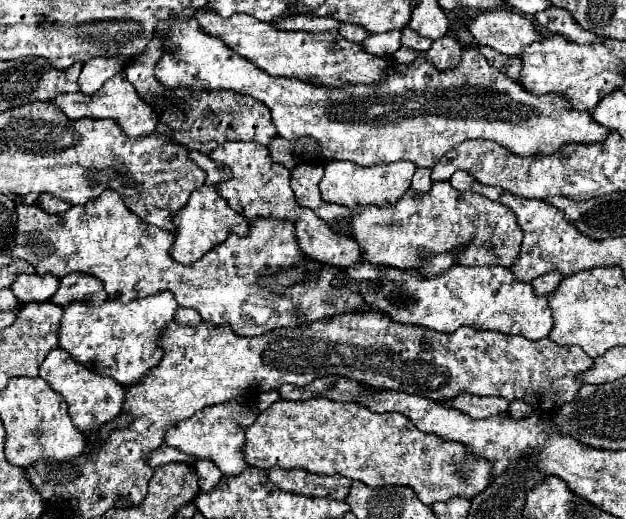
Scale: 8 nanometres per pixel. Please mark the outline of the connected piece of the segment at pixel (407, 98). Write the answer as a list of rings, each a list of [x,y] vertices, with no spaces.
[[[195,18],[171,20],[167,24],[167,30],[169,34],[165,38],[166,51],[155,68],[155,76],[161,80],[161,84],[165,84],[167,88],[191,86],[197,90],[233,90],[237,94],[253,96],[271,110],[271,118],[279,136],[287,140],[309,138],[319,144],[319,164],[327,164],[331,160],[349,160],[367,168],[375,164],[411,160],[415,166],[433,168],[445,152],[473,138],[493,140],[513,154],[527,156],[533,152],[555,152],[565,144],[601,142],[609,132],[607,128],[601,128],[601,124],[591,120],[589,112],[569,112],[569,108],[565,108],[565,104],[561,104],[557,96],[533,96],[531,92],[525,92],[517,82],[493,68],[477,48],[465,48],[459,64],[445,72],[439,72],[433,64],[427,62],[425,56],[421,56],[411,64],[389,62],[389,68],[385,70],[387,76],[379,84],[327,88],[313,86],[307,80],[277,78],[261,72],[261,68],[249,64],[249,60],[241,60],[241,56],[227,48],[223,40],[201,32]]]

